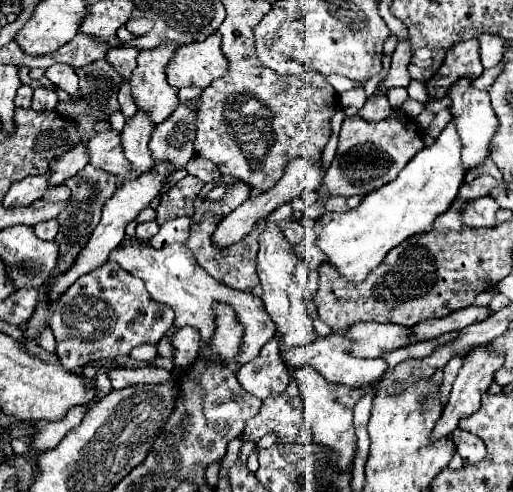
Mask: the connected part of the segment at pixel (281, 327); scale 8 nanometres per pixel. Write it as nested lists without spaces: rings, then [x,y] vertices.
[[[286,203],[282,207],[278,207],[272,215],[266,217],[266,231],[258,237],[260,243],[260,251],[256,257],[256,273],[260,277],[260,285],[264,289],[262,293],[262,301],[264,301],[264,311],[268,313],[268,317],[272,319],[272,323],[276,325],[276,331],[280,333],[280,353],[294,349],[294,347],[302,347],[302,345],[310,345],[316,341],[316,333],[312,327],[312,319],[306,313],[304,301],[308,297],[308,273],[310,269],[306,267],[306,263],[300,263],[294,245],[290,245],[282,231],[276,227],[280,221],[284,219],[292,219],[292,207]]]

